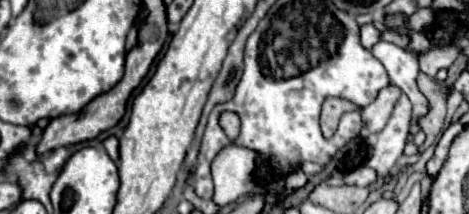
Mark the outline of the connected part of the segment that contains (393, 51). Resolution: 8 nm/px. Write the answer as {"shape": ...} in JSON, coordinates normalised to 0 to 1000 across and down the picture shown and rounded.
{"shape":[[[806,196],[793,224],[793,252],[814,290],[823,318],[832,374],[857,411],[861,439],[878,467],[878,579],[913,523],[913,467],[887,402],[887,355],[891,355],[891,252],[874,243],[866,224],[853,224],[832,196]]]}

